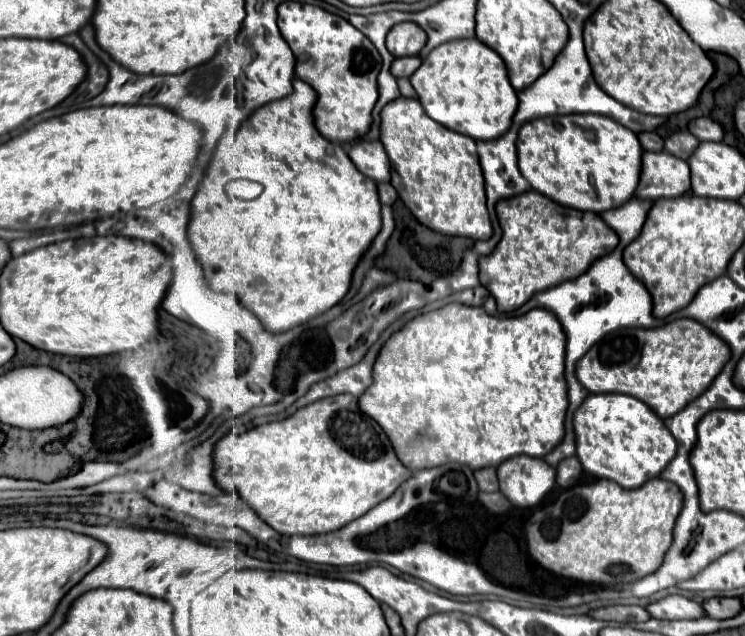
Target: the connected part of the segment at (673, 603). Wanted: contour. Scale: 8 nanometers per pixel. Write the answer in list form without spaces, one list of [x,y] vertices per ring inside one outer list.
[[[669,595],[657,603],[651,603],[647,611],[655,619],[701,619],[705,617],[701,603],[681,597],[681,595]]]

